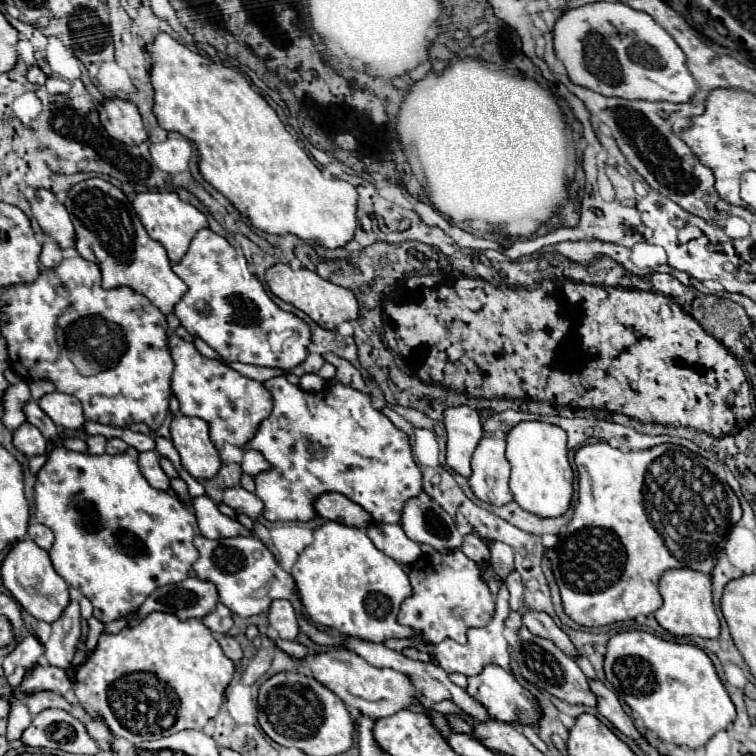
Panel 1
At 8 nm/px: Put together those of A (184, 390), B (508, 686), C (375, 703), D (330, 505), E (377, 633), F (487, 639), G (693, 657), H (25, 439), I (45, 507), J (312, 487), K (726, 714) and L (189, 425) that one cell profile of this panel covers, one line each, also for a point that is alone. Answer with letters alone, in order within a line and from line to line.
A
B
C
D
E
F
G K
H
I
J
L

